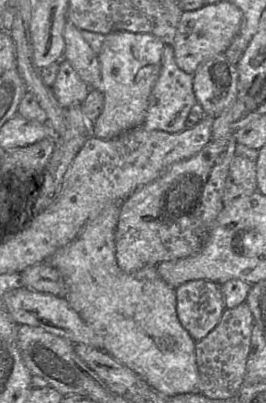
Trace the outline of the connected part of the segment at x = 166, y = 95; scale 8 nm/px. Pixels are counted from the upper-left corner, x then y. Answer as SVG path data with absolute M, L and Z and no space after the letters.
M165 44L162 54L162 67L151 94L146 118L142 128L178 133L187 128L186 121L191 108L197 103L193 90L193 75L181 70L175 61L174 51L170 44Z

